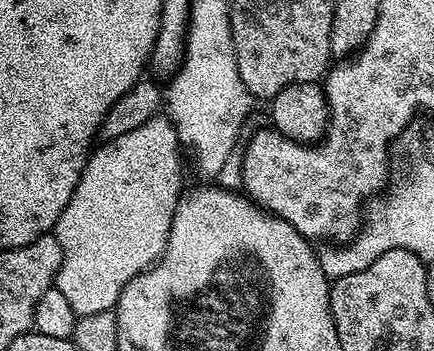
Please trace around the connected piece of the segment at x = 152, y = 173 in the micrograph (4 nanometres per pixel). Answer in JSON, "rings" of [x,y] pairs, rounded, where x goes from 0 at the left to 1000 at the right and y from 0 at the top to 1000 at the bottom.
{"rings":[[[380,325],[353,330],[332,348],[332,359],[318,359],[295,382],[276,382],[276,393],[228,407],[210,430],[184,519],[166,564],[157,564],[157,587],[147,587],[120,664],[138,689],[143,715],[129,818],[147,849],[157,849],[182,906],[256,886],[270,869],[286,815],[373,738],[406,587],[424,556],[419,442],[424,433],[410,405],[410,376]]]}

